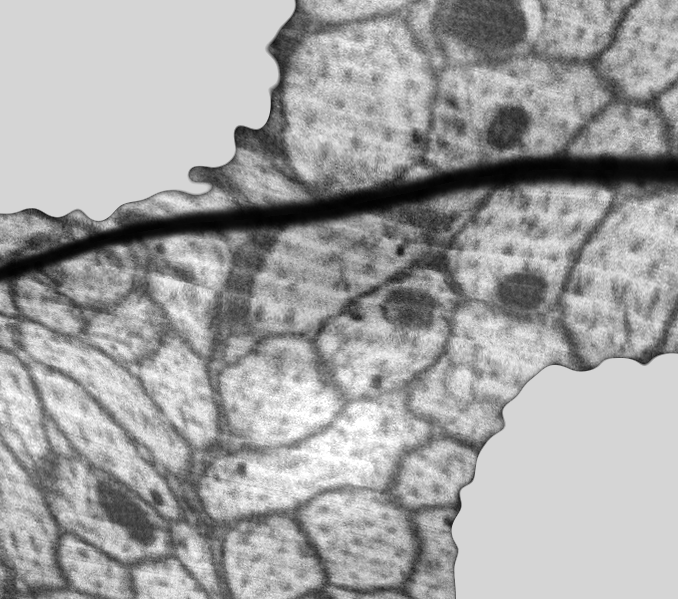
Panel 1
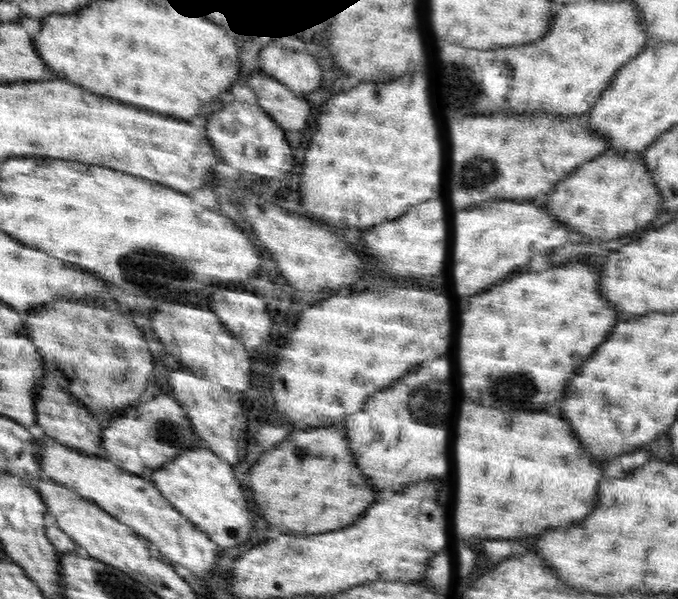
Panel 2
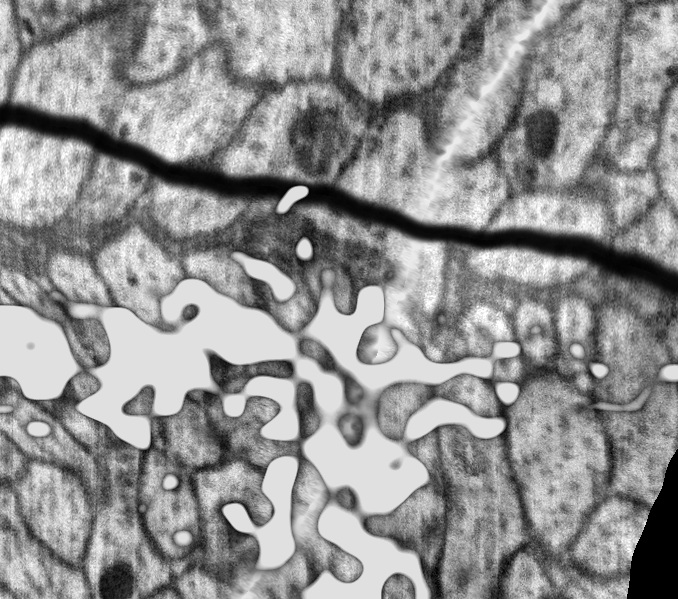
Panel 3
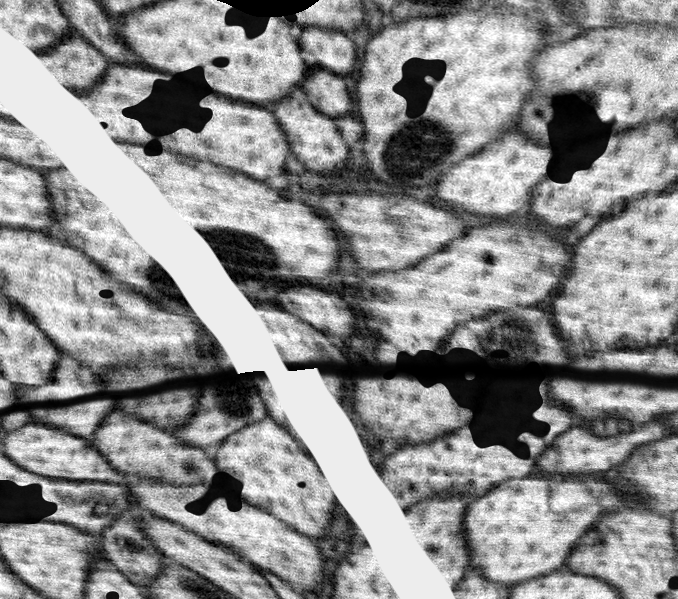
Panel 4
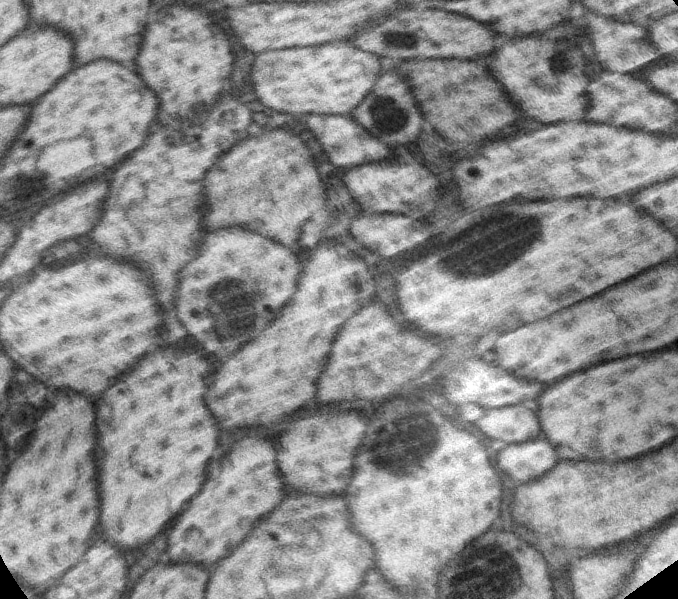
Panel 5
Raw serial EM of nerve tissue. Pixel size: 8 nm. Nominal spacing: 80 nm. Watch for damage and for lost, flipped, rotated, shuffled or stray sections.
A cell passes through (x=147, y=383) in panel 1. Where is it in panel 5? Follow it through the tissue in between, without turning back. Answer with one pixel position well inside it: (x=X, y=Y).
(x=332, y=79)

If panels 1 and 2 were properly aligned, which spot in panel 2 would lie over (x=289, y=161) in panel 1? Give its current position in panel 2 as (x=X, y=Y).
(x=292, y=202)

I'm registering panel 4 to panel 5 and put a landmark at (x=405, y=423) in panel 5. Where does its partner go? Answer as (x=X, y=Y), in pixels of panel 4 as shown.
(x=418, y=155)

